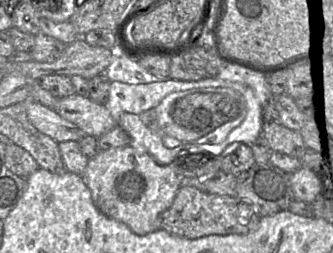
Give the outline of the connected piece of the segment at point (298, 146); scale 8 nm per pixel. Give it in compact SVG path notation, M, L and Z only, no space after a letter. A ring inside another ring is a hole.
M263 123L261 137L272 152L299 158L306 147L297 131L292 131L280 123Z

